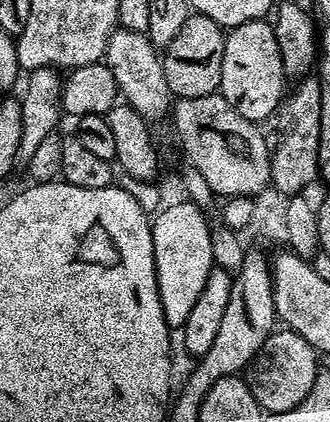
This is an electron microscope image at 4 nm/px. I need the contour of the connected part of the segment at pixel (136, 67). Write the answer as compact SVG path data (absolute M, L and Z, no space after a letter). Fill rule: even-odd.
M116 28L107 43L107 52L103 59L118 83L120 96L143 119L153 123L155 119L170 112L173 96L165 79L162 58L145 33Z

